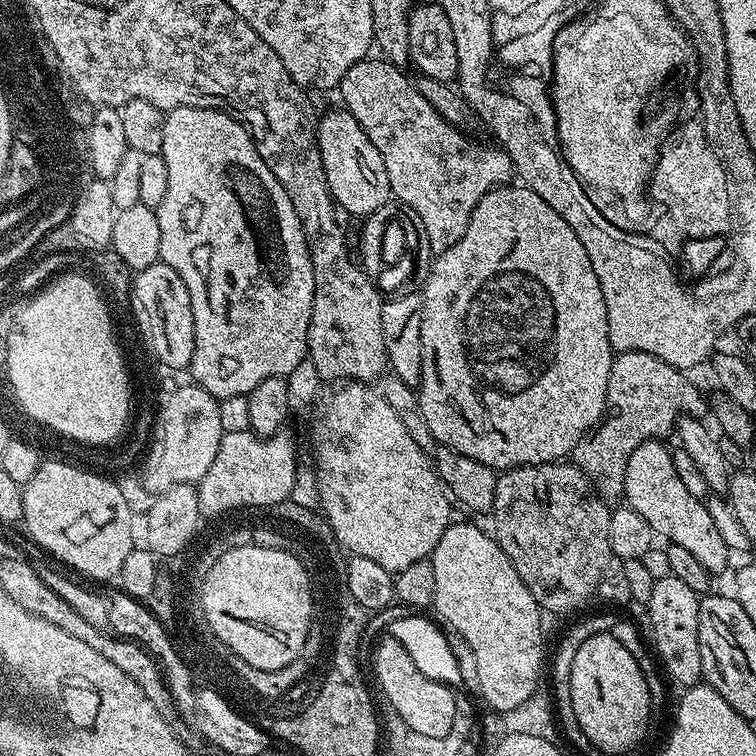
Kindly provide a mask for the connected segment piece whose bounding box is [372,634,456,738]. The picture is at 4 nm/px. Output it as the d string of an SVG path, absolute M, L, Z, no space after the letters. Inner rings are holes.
M384 634L384 637L376 644L376 653L372 656L372 672L380 683L380 692L388 699L388 708L401 717L406 726L418 734L427 734L429 738L442 738L447 734L450 726L454 726L454 714L456 713L456 692L442 682L434 681L433 678L426 678L418 667L414 666L413 659L406 652L405 647L396 641L392 635Z

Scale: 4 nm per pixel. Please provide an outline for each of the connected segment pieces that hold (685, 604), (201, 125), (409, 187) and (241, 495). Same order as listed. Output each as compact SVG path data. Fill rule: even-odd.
M667 576L657 580L654 594L650 594L650 602L646 606L648 620L652 623L652 640L655 655L662 665L669 681L677 680L683 686L695 686L701 683L702 654L698 646L698 610L701 597L682 578Z
M219 108L171 109L164 117L160 155L166 162L166 171L170 177L166 198L162 198L162 206L155 208L158 231L162 234L160 260L166 266L178 270L182 282L186 282L186 290L190 290L190 306L194 310L194 338L196 339L194 358L190 365L191 379L198 387L206 390L219 401L235 396L247 396L250 390L254 390L254 386L258 386L258 382L266 382L266 378L288 376L294 370L294 366L308 355L308 327L314 302L314 266L310 262L302 222L294 210L294 202L290 202L290 194L282 190L282 182L278 182L278 178L270 174L270 166L262 162L262 154L258 154L248 129Z
M383 58L372 59L350 66L338 85L338 93L344 99L343 107L382 154L392 196L422 218L430 250L433 257L438 257L466 234L474 206L491 188L513 183L512 159L495 143L479 144L442 118L397 65Z
M249 430L246 432L225 432L218 446L218 454L214 454L214 463L210 470L200 479L198 485L198 506L200 516L220 516L230 513L230 506L243 503L257 503L263 510L272 504L282 504L289 499L294 487L296 470L296 443L285 434L275 436L258 436Z

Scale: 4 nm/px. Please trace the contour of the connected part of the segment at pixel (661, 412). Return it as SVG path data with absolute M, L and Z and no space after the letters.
M621 352L613 355L610 366L610 382L606 382L606 406L604 414L600 417L600 423L585 434L584 437L573 446L570 453L571 463L583 470L592 481L597 492L605 498L619 497L624 490L626 482L626 462L630 462L630 454L642 446L647 440L658 440L668 435L675 429L677 420L682 414L704 418L709 415L709 401L704 401L700 388L687 380L685 373L673 364L662 362L654 354L645 352Z

